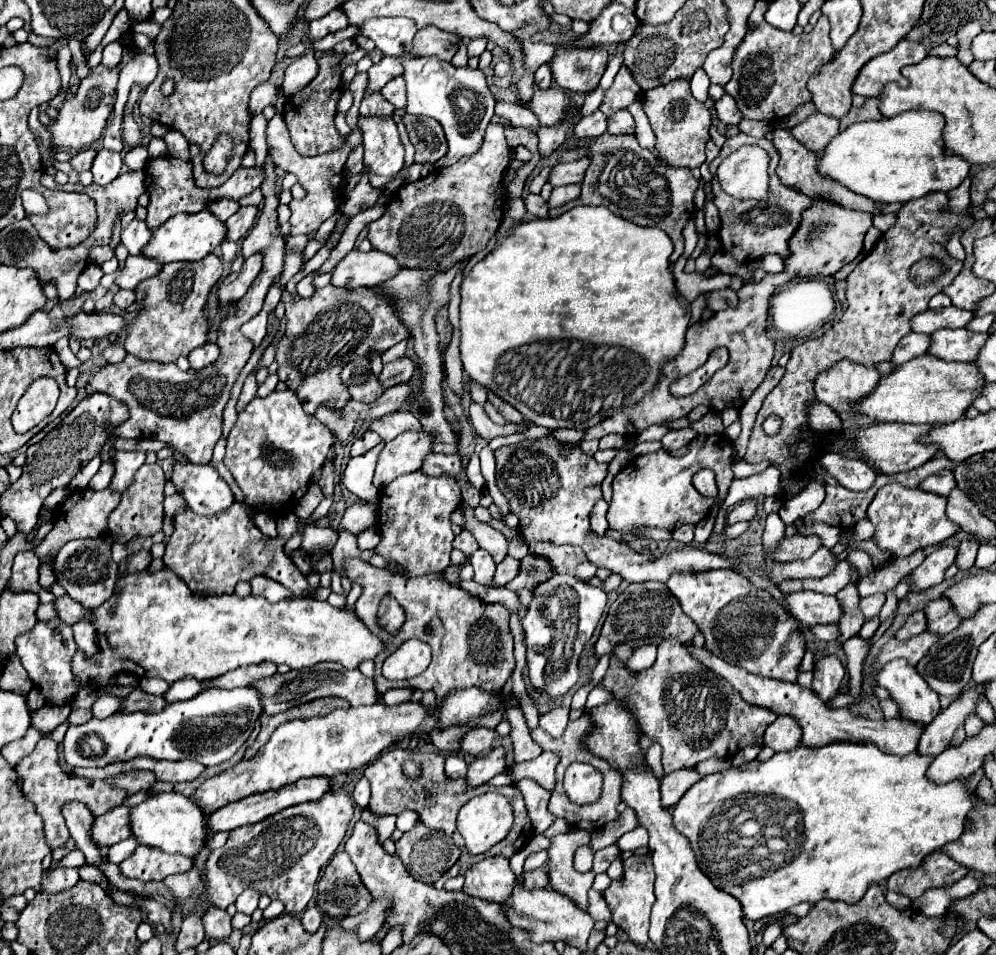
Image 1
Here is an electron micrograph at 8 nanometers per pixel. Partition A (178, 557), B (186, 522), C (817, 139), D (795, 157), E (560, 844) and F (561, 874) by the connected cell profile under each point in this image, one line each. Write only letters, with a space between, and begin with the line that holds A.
A B
C
D
E F

